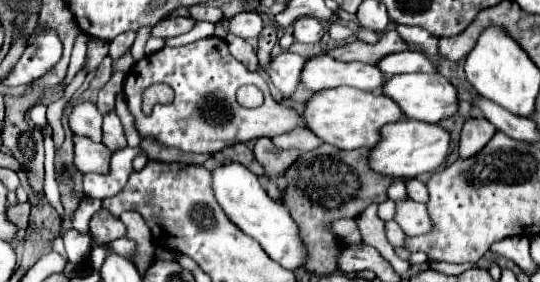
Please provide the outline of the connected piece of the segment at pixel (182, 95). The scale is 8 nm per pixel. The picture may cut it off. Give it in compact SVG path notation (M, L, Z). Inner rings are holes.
M218 36L204 38L180 48L162 48L152 56L144 56L128 70L124 96L130 112L136 118L136 128L142 138L152 136L160 144L194 154L214 154L238 142L248 142L262 136L270 138L282 132L290 132L290 128L304 126L298 112L270 96L268 84L260 72L248 72L242 68L242 64L228 52L226 42ZM158 82L164 82L174 90L174 102L168 106L156 104L152 116L144 116L140 112L142 94L148 86ZM244 84L254 84L264 90L264 104L260 108L248 110L236 102L236 90Z

